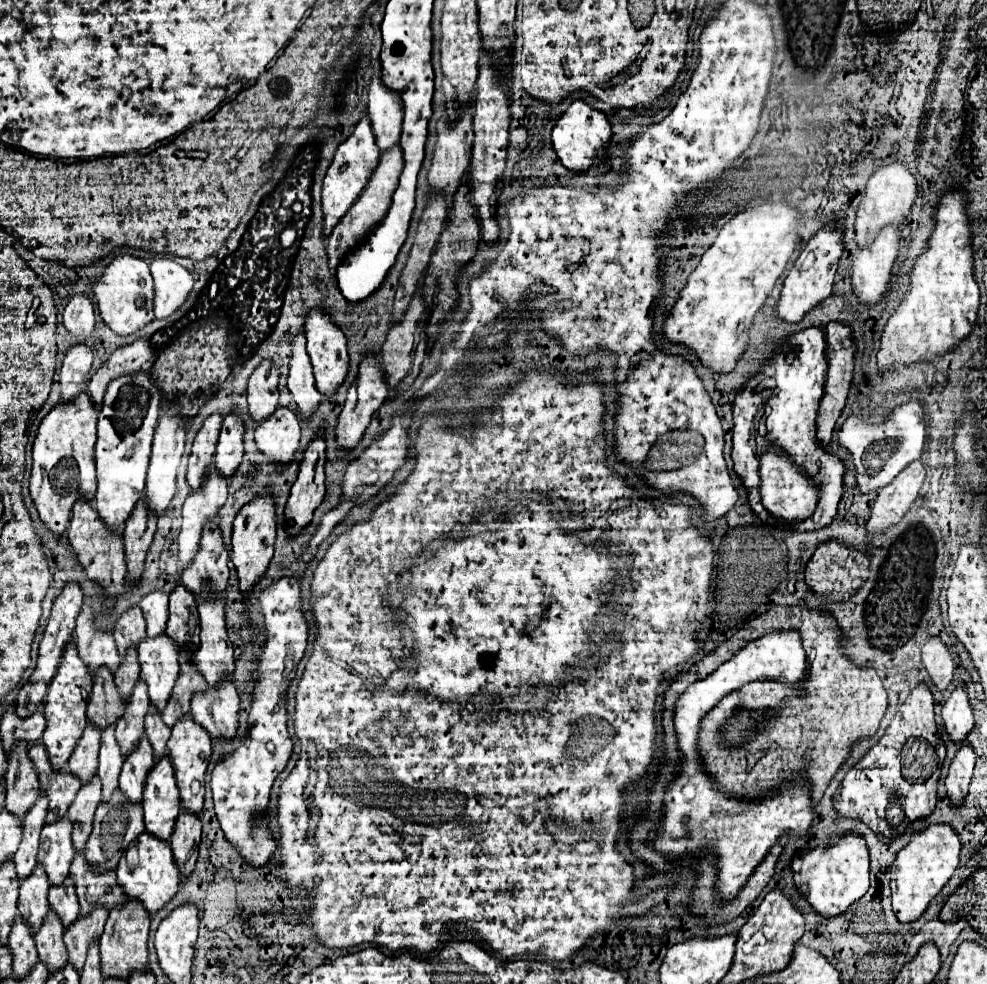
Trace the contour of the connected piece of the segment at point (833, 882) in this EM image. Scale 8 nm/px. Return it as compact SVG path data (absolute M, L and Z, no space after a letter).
M846 832L832 838L830 846L828 842L822 842L818 848L804 848L794 856L792 872L796 888L814 906L814 910L822 916L836 916L868 892L870 856L866 840L858 832Z

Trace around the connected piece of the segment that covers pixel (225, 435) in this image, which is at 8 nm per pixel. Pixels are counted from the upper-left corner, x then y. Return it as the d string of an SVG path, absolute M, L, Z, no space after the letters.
M230 410L222 422L214 464L228 478L240 466L242 454L244 454L244 422L240 414Z

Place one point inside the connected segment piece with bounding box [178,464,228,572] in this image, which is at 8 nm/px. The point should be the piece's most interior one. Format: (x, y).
(200, 506)

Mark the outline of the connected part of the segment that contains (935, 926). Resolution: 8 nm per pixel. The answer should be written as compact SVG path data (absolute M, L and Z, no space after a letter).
M940 918L928 920L928 922L922 926L922 930L920 930L918 934L914 934L914 938L912 938L910 946L908 946L908 958L906 958L906 960L912 960L912 956L918 952L918 948L920 948L924 942L928 942L928 940L932 940L932 942L938 946L938 950L940 950L940 954L942 954L942 960L944 960L944 958L948 956L950 944L958 938L958 934L966 928L966 924L968 924L966 918L952 920L950 924L942 922Z

